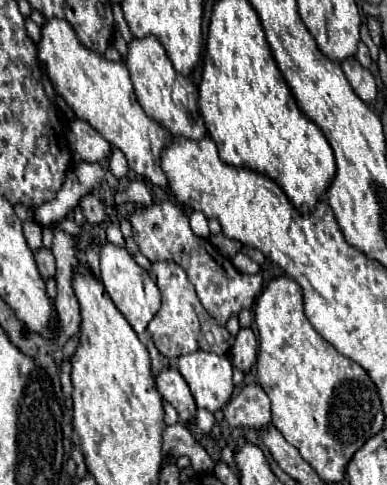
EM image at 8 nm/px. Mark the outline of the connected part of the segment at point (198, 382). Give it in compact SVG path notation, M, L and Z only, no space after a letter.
M196 351L178 359L178 371L190 385L198 407L216 413L230 401L234 383L228 357L210 351Z

